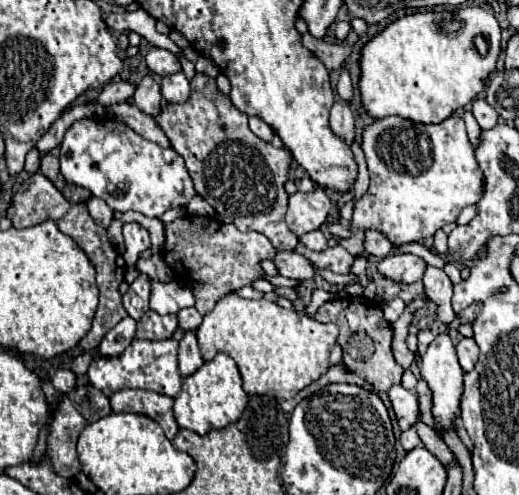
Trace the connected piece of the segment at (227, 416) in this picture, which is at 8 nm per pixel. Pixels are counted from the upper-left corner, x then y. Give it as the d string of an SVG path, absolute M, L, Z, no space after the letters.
M216 354L214 360L204 362L192 376L182 378L182 390L174 398L174 416L180 428L192 430L196 434L208 434L210 430L220 430L230 422L236 422L246 408L248 394L242 390L242 380L236 362L226 354Z

